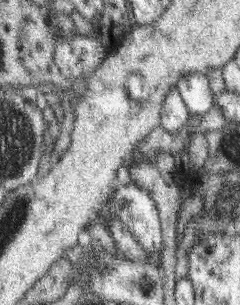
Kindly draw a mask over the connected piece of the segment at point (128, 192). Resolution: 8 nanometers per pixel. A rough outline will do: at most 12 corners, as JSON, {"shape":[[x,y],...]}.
{"shape":[[117,184],[116,215],[161,268],[163,230],[150,194]]}

